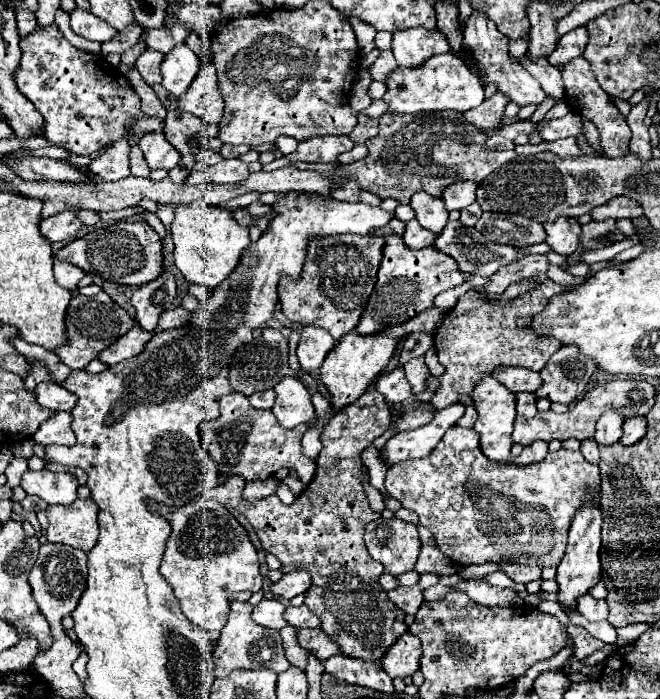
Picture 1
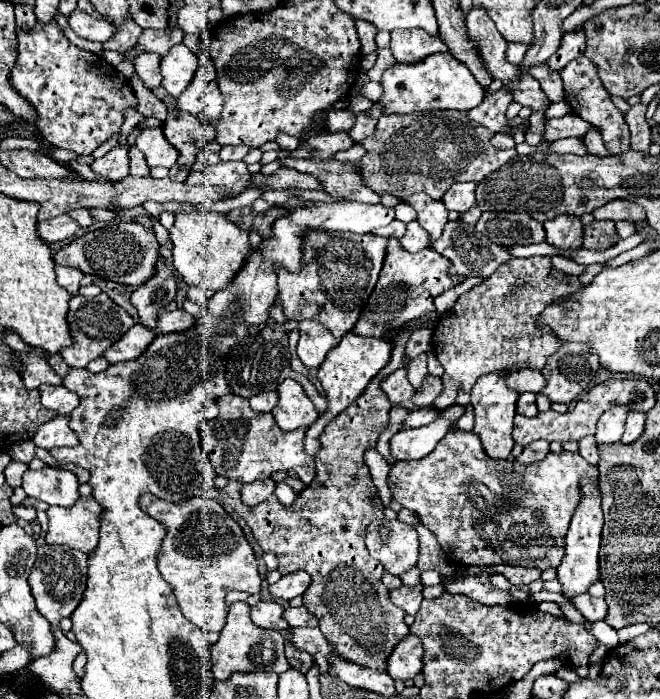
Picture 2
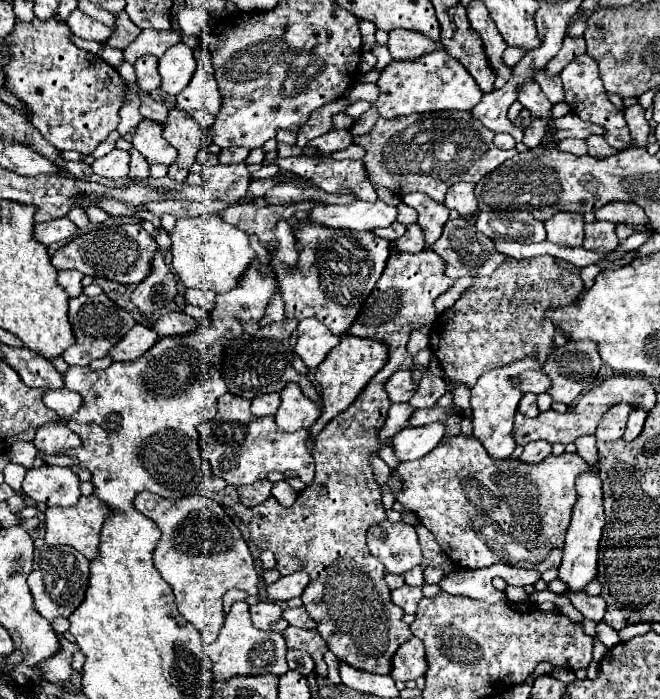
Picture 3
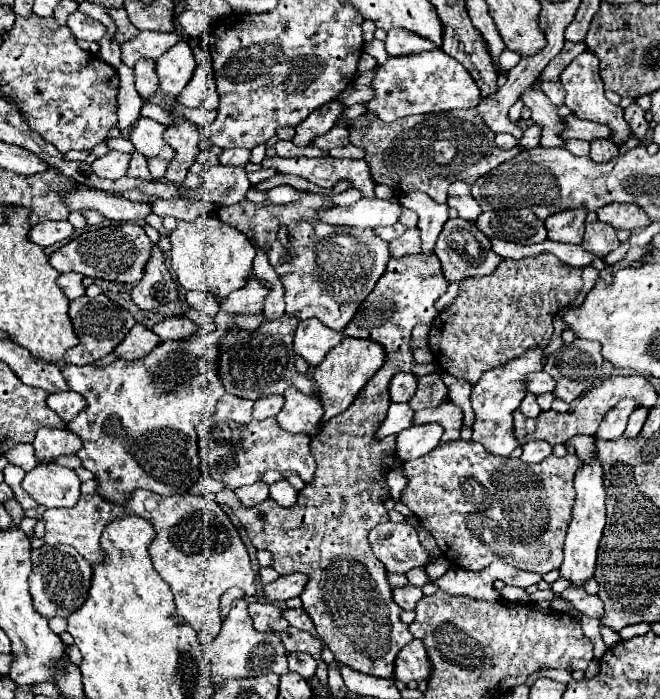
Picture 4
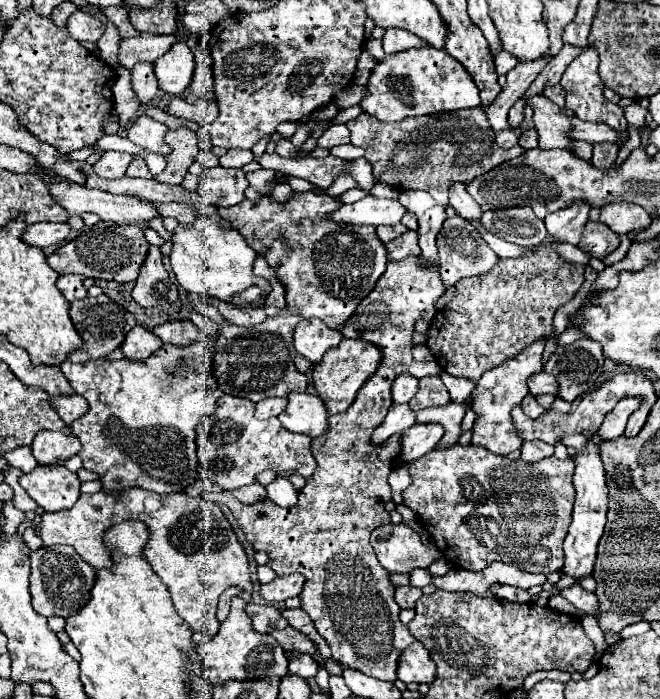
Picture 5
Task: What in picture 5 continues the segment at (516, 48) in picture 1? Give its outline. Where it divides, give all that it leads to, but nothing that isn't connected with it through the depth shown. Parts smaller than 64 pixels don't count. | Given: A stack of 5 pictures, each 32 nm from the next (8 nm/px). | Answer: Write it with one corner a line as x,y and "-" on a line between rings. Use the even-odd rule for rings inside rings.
500,52
494,62
496,62
496,72
498,74
506,74
512,66
516,66
518,58
514,54
510,54
510,52

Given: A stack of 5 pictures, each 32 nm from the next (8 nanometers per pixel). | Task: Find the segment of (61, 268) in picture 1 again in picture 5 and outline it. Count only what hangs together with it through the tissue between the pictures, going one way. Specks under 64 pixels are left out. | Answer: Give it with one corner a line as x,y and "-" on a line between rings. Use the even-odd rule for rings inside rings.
64,274
58,278
56,284
68,302
74,302
74,300
80,300
86,296
86,288
82,286
82,278
76,274

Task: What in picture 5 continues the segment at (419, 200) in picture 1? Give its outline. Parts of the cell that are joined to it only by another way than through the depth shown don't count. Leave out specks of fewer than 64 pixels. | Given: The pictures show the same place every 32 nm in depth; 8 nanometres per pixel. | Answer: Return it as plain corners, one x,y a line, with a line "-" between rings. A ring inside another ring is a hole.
408,190
400,194
400,204
414,212
418,218
418,234
420,234
420,250
424,260
438,260
436,254
436,236
444,224
446,216
446,206
440,206
432,200
428,192
422,190

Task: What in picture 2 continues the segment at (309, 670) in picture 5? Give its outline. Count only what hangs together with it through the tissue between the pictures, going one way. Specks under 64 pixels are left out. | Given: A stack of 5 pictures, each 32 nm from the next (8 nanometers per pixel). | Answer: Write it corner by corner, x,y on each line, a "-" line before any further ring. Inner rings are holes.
290,626
284,628
280,634
282,634
284,640
286,640
286,658
288,658
290,666
292,666
292,668
298,668
300,672
306,672
306,670
310,668
310,664
312,664
312,656
310,656
308,652
298,650
298,648
294,646
294,642
290,640

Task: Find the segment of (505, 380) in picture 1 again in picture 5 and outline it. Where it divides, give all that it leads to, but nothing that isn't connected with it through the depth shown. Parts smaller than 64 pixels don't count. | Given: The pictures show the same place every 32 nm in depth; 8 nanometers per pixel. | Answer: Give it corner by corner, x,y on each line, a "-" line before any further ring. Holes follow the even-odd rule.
538,372
538,374
532,374
528,378
528,388
530,388
530,394
538,396
538,394
556,394
558,392
558,382
552,374
548,372

